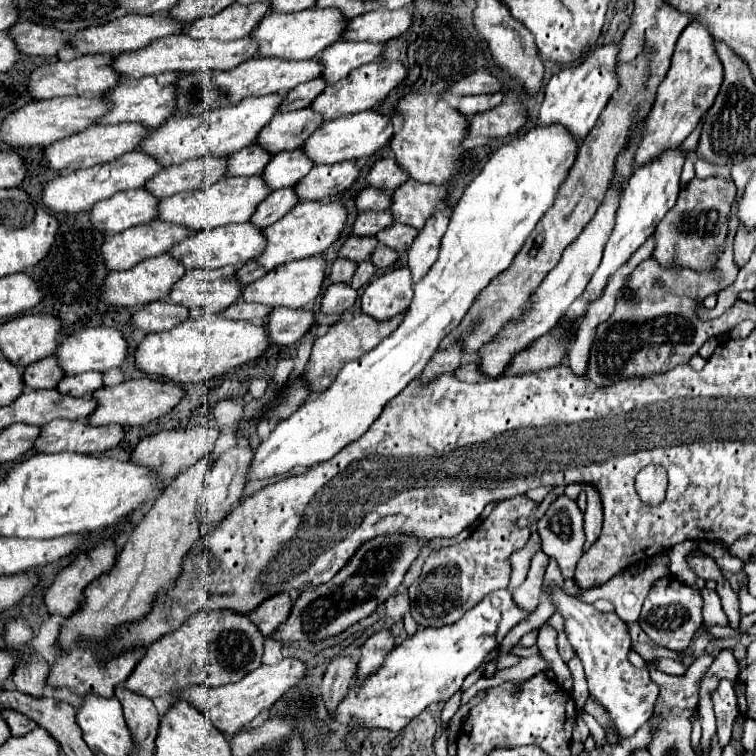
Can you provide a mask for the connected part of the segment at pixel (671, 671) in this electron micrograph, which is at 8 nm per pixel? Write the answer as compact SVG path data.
M656 659L656 667L668 675L686 675L686 667L674 659Z

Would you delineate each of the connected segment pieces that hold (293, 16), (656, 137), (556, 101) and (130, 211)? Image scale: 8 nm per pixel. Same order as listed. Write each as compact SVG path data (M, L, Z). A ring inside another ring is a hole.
M304 9L298 13L268 13L264 21L260 21L256 33L252 37L258 41L258 55L262 57L284 57L284 59L312 59L322 53L326 45L336 43L344 29L348 27L348 19L340 13L340 9Z
M692 21L692 25L684 29L684 33L676 43L672 65L666 79L658 85L656 101L646 117L644 133L640 135L638 149L632 159L632 171L656 161L662 153L680 147L680 143L696 129L700 117L704 115L704 111L708 111L708 107L716 99L722 79L724 79L724 69L720 59L716 57L712 35L706 31L702 23Z
M614 43L602 45L600 49L592 51L586 59L582 59L576 67L566 67L560 73L556 73L546 89L544 89L544 103L540 107L538 125L562 125L574 141L580 145L584 137L590 133L590 129L596 125L604 105L612 97L612 93L618 89L618 77L614 71L616 65L618 47Z
M144 187L122 191L96 203L90 211L90 221L96 229L112 235L142 223L150 223L154 217L158 217L158 203L160 199Z

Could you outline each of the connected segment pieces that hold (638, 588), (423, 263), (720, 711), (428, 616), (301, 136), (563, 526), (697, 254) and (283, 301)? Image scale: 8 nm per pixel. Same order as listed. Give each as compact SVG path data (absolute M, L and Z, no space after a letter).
M662 553L660 557L652 559L650 565L638 573L632 575L628 569L620 571L616 577L612 577L606 585L594 591L582 591L580 599L584 603L594 603L598 599L608 599L616 607L616 615L624 621L638 621L642 603L650 591L650 585L654 579L668 573L668 555Z
M452 207L440 209L440 213L436 213L436 217L428 221L428 225L418 233L416 241L412 243L408 251L408 269L412 271L412 283L418 283L434 265L438 257L440 239L444 235L450 215L452 215Z
M722 679L718 689L712 693L712 701L714 701L714 711L716 711L720 745L724 747L724 739L731 739L732 726L739 713L734 681Z
M524 495L500 501L492 515L484 519L470 539L464 539L452 547L438 549L430 553L424 561L418 585L408 589L412 603L412 617L424 627L442 627L458 621L472 605L476 605L484 595L496 589L508 587L510 581L510 555L528 543L530 531L516 525L520 517L528 517L538 503L526 499Z
M308 107L290 113L278 113L278 117L258 135L256 143L260 143L260 147L272 155L280 151L292 151L304 145L306 137L310 137L322 123L322 117Z
M564 495L558 497L540 519L538 535L542 539L542 551L556 559L564 579L572 579L584 545L582 511L578 505Z
M706 177L706 179L692 179L688 187L680 193L676 205L666 213L666 217L656 227L656 249L654 255L656 261L660 261L664 267L670 267L672 263L690 267L698 273L712 271L712 265L716 263L716 245L724 241L730 221L730 207L736 197L736 185L732 179L724 177Z
M320 255L302 259L302 261L290 261L288 265L280 265L268 271L262 279L246 285L242 299L272 305L272 307L292 307L292 309L308 307L320 295L320 289L324 283L324 269L326 269L326 259Z

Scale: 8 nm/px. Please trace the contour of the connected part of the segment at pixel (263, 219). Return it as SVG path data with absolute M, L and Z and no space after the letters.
M294 187L278 189L258 205L258 209L250 221L258 227L268 227L268 225L276 223L278 219L282 219L286 213L290 213L296 203L298 203L298 197L296 197Z

